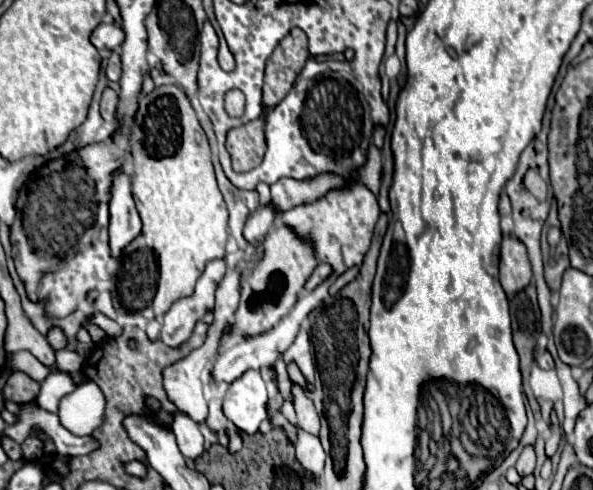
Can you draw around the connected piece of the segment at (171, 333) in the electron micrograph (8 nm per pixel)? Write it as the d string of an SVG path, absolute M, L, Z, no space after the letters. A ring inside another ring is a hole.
M211 260L197 280L195 294L177 300L171 306L171 310L163 318L163 328L161 328L163 344L179 348L183 342L191 338L197 320L201 320L211 310L211 306L215 306L215 288L223 278L225 270L227 268L223 260Z

